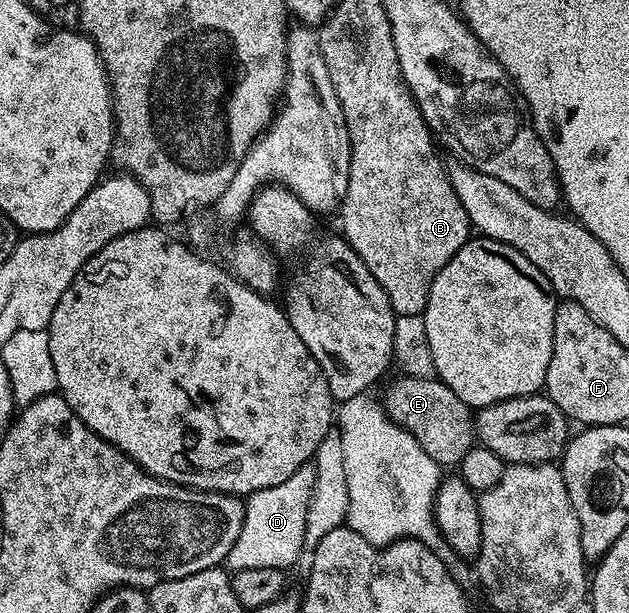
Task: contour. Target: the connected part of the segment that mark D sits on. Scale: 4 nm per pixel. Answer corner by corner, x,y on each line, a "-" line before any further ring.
314,466
297,469
293,477
246,496
243,509
243,528
237,533
233,549
229,549
225,563
232,572
241,569
291,569
305,551
306,513
314,491

